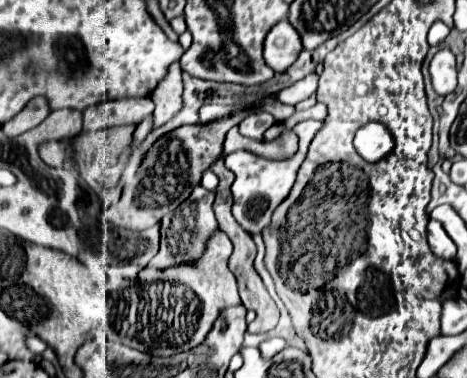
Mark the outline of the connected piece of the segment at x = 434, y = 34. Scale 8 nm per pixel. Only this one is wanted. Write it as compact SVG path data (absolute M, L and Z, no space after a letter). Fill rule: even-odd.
M437 20L433 23L433 27L430 28L427 41L430 46L436 46L441 44L445 38L449 35L451 29L445 25L441 20Z

